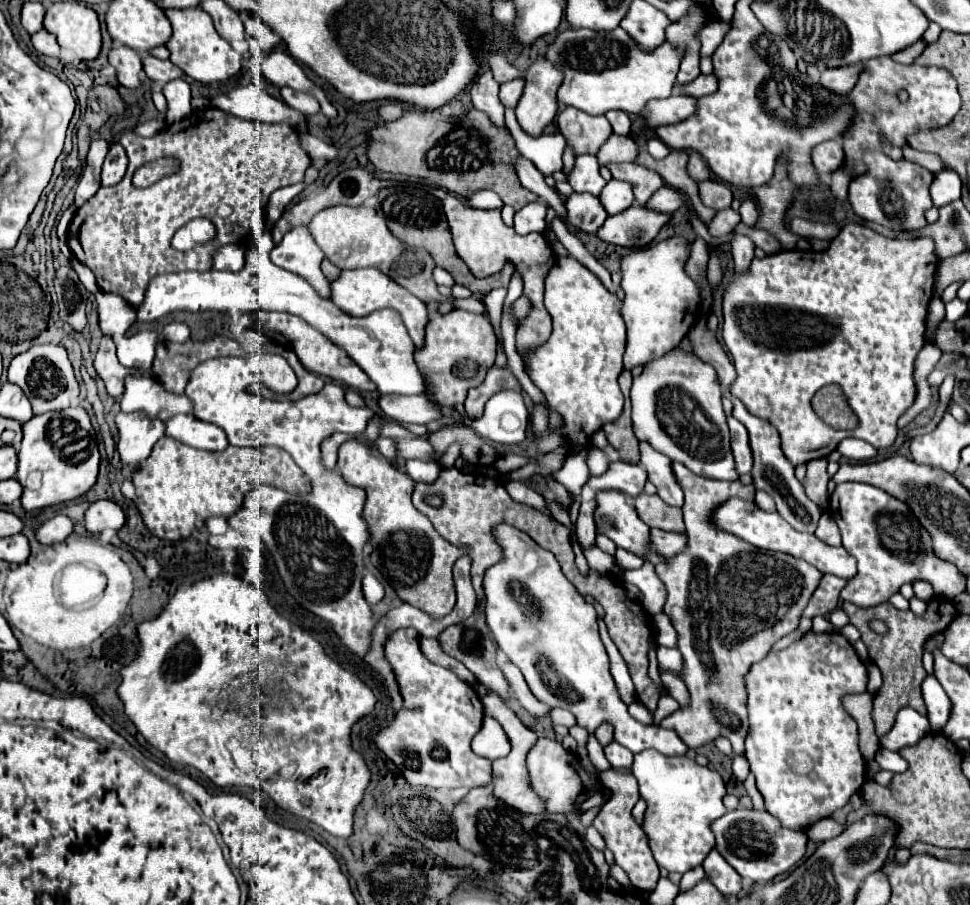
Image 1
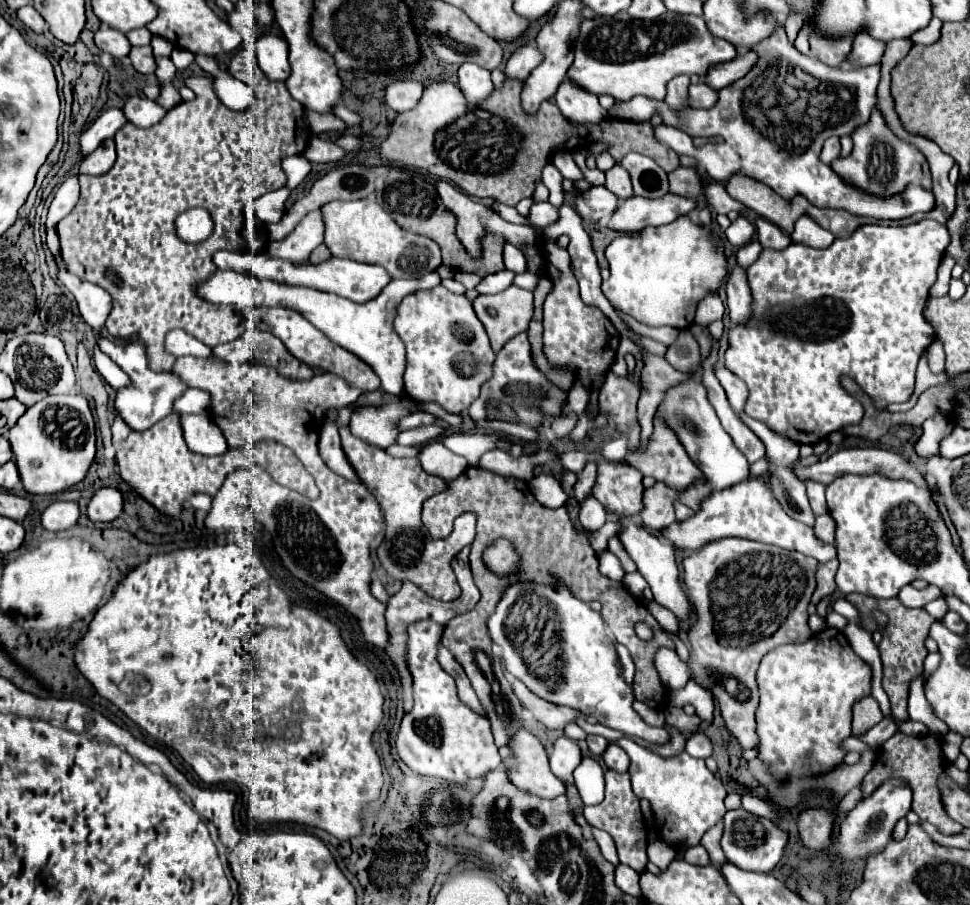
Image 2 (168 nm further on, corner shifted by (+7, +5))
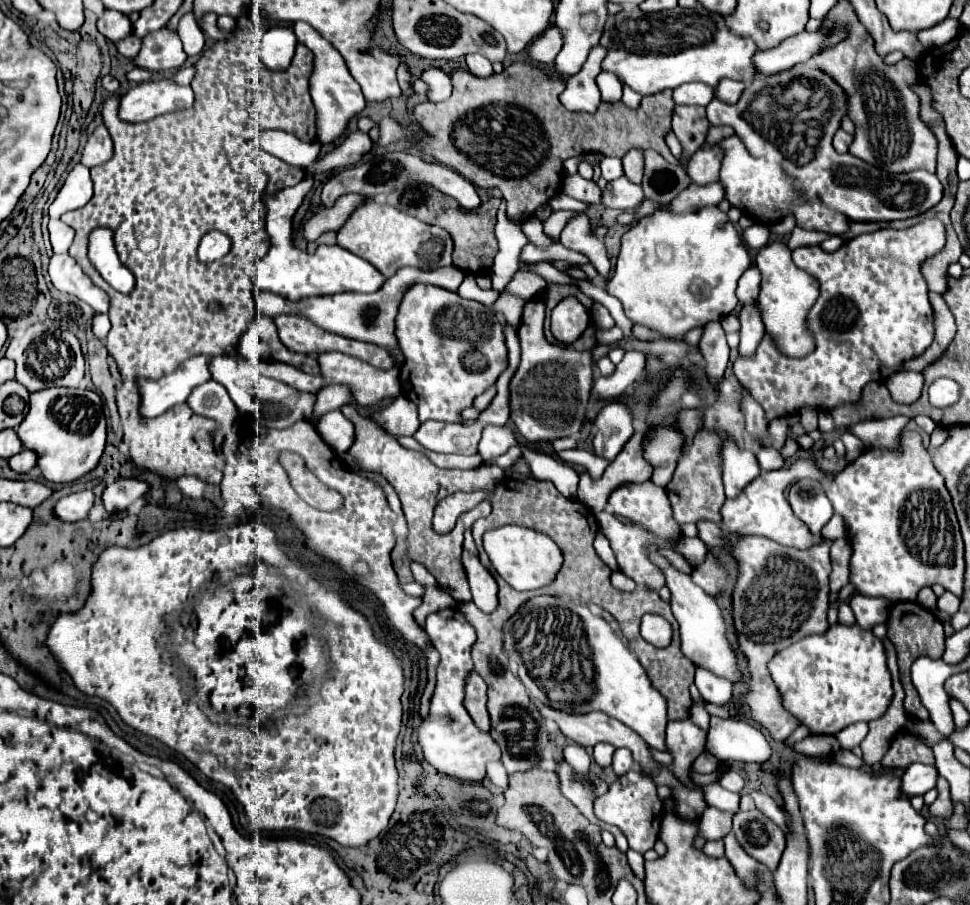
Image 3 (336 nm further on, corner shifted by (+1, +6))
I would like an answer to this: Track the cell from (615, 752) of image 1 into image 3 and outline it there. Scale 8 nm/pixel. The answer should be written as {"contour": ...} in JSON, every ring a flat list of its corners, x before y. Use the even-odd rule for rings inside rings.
{"contour":[[618,748,614,752,614,760,612,760,612,768,618,776,626,774,630,768,634,766,634,758,632,758,632,752,628,748]]}

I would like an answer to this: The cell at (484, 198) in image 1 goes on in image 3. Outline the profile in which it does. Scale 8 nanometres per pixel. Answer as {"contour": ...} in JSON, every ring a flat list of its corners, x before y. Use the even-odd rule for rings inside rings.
{"contour":[[552,212,552,214,542,222,544,234,546,234,552,242,558,242,558,240,560,240,560,232,562,232,562,228,566,226,564,222,566,222,568,216,574,216,574,212]]}

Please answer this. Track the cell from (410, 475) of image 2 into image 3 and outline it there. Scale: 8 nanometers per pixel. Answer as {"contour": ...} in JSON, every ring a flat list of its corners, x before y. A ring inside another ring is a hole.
{"contour":[[350,404,342,406,342,412,356,428,356,438,348,452,354,456,354,460,358,462,360,468,382,474,398,492,398,498,402,502,402,512,406,516,408,530,410,530,408,532,408,556,414,562,424,564,428,568,428,572,436,578,438,586,442,590,446,590,458,604,472,600,466,572,460,562,462,542,464,542,464,532,468,528,472,528,472,524,478,518,486,518,490,514,490,504,480,502,472,510,463,513,457,521,456,528,450,534,436,534,432,530,432,510,440,498,454,494,458,490,472,492,478,488,494,488,494,484,504,478,504,470,498,466,486,466,486,464,482,464,474,470,442,470,442,468,434,466,422,452,402,448,390,434,386,434,382,428,378,428,378,424,374,424,370,418,360,416]]}

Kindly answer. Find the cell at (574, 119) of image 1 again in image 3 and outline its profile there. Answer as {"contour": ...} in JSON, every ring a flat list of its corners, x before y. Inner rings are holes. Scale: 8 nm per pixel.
{"contour":[[596,46,588,60,584,62,582,70,566,80,566,88,560,94,560,102,570,112,596,112,600,106,600,90,596,84,596,78,600,74,600,62,606,50,602,46]]}

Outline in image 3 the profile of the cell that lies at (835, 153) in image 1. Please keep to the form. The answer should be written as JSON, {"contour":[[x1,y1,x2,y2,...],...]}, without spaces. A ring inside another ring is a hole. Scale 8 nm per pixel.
{"contour":[[842,128,834,134,834,150,838,152,838,154,844,154,844,152,848,152,848,146,852,144,852,136,850,134,846,134]]}

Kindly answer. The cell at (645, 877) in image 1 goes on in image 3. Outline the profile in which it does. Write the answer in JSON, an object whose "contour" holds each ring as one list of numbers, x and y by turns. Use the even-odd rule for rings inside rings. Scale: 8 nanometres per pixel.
{"contour":[[636,768,620,776,616,782,610,784,610,790,596,798,594,802,594,814,608,824,618,826,624,836,628,838,628,844,632,850,644,854,654,848,654,842,658,840,658,830,660,830,660,820,662,820,662,802,656,796,656,786,650,778,642,776]]}

